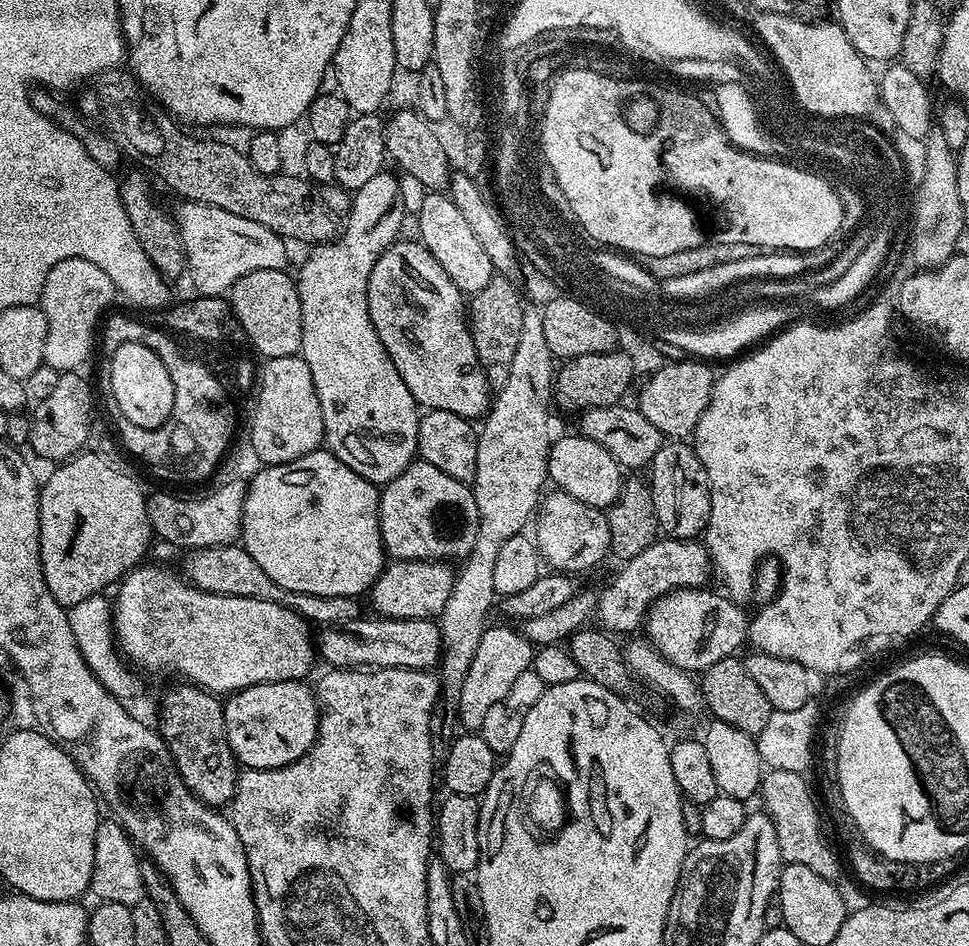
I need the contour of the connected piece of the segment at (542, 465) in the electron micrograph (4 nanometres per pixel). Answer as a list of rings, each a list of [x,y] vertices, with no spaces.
[[[525,307],[522,334],[518,338],[518,350],[514,350],[510,378],[506,378],[506,382],[495,393],[483,417],[484,425],[479,425],[478,428],[478,466],[474,478],[470,481],[474,502],[478,502],[478,542],[474,542],[474,550],[470,550],[468,557],[459,565],[456,581],[450,590],[450,598],[446,598],[446,606],[438,618],[442,643],[438,679],[445,701],[455,701],[459,697],[462,684],[466,682],[466,674],[470,670],[470,662],[474,662],[478,642],[489,623],[488,611],[497,603],[498,597],[494,590],[494,561],[498,559],[498,550],[502,550],[502,546],[506,546],[510,538],[521,535],[527,529],[524,528],[527,524],[529,527],[541,503],[542,493],[545,491],[544,484],[546,485],[548,480],[548,455],[554,439],[552,416],[548,413],[548,407],[553,407],[554,404],[554,357],[550,346],[546,346],[546,334],[542,334],[543,317],[544,313],[539,307]]]

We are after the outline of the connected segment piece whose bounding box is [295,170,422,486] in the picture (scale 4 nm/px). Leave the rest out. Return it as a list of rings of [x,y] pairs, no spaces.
[[[379,172],[370,178],[370,182],[366,182],[366,186],[355,192],[346,213],[348,229],[345,232],[343,229],[336,239],[327,244],[315,245],[300,268],[300,276],[295,277],[302,302],[300,352],[306,366],[310,366],[310,378],[314,378],[314,386],[318,390],[324,423],[324,444],[327,451],[350,466],[354,474],[377,486],[389,484],[398,478],[398,474],[402,474],[402,470],[406,470],[417,459],[416,443],[422,415],[414,394],[410,394],[410,390],[406,390],[406,382],[402,382],[402,374],[398,374],[394,362],[390,362],[390,354],[386,354],[386,346],[382,346],[382,338],[378,338],[378,330],[374,330],[374,322],[370,322],[368,309],[370,270],[374,270],[374,262],[378,262],[381,254],[401,239],[403,232],[400,231],[404,228],[406,217],[400,180],[392,177],[390,172]]]

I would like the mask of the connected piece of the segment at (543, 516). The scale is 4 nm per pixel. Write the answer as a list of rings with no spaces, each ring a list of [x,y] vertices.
[[[549,491],[543,497],[534,520],[536,532],[534,539],[540,555],[548,560],[562,574],[581,574],[587,568],[600,564],[610,552],[610,526],[607,515],[599,508],[586,506],[586,502],[578,502],[568,492]]]

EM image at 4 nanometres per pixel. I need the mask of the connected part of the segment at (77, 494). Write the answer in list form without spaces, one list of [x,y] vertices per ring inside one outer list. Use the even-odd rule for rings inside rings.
[[[87,450],[53,468],[56,469],[40,488],[40,561],[54,602],[69,610],[83,599],[101,595],[106,590],[103,588],[111,589],[123,580],[147,557],[144,555],[154,541],[154,533],[148,517],[148,496],[132,472],[115,471],[105,459]]]

